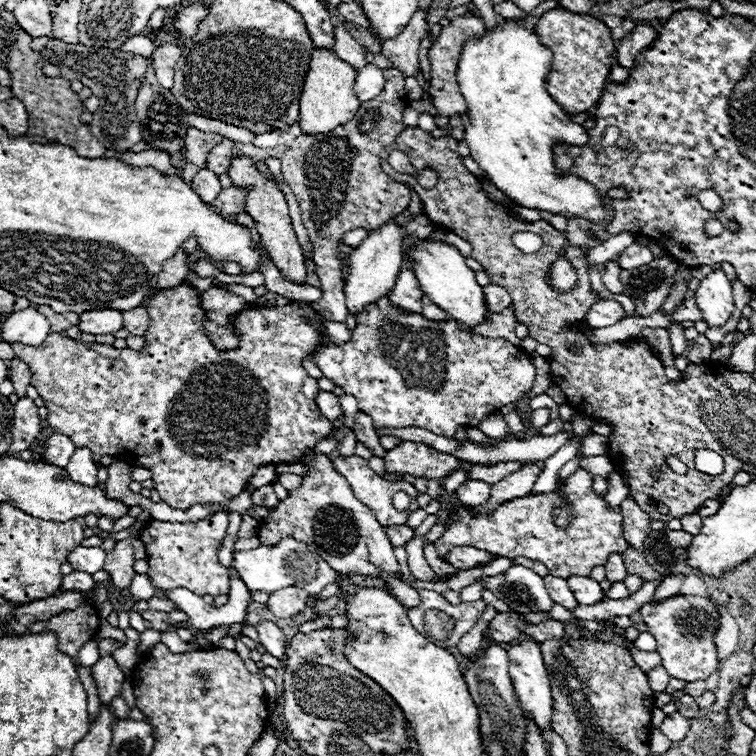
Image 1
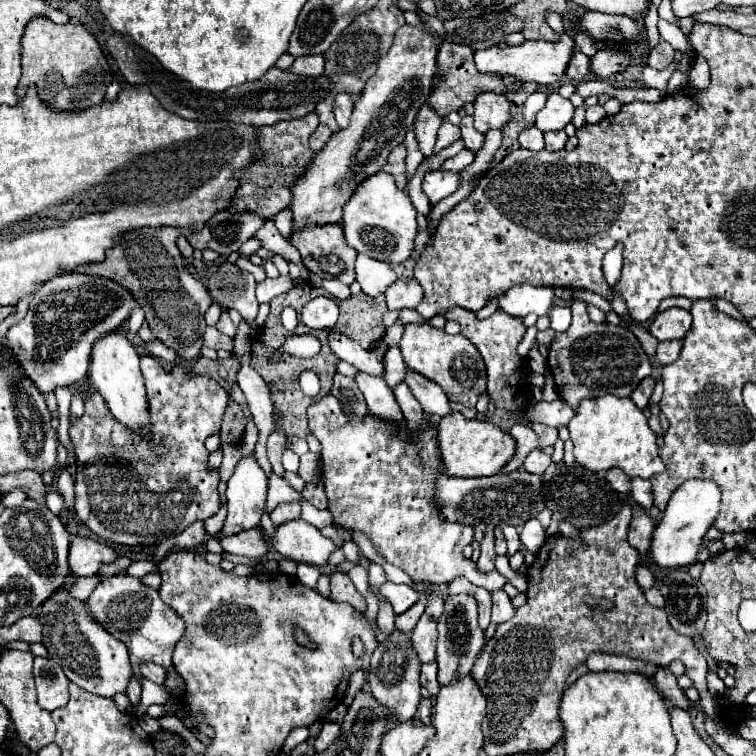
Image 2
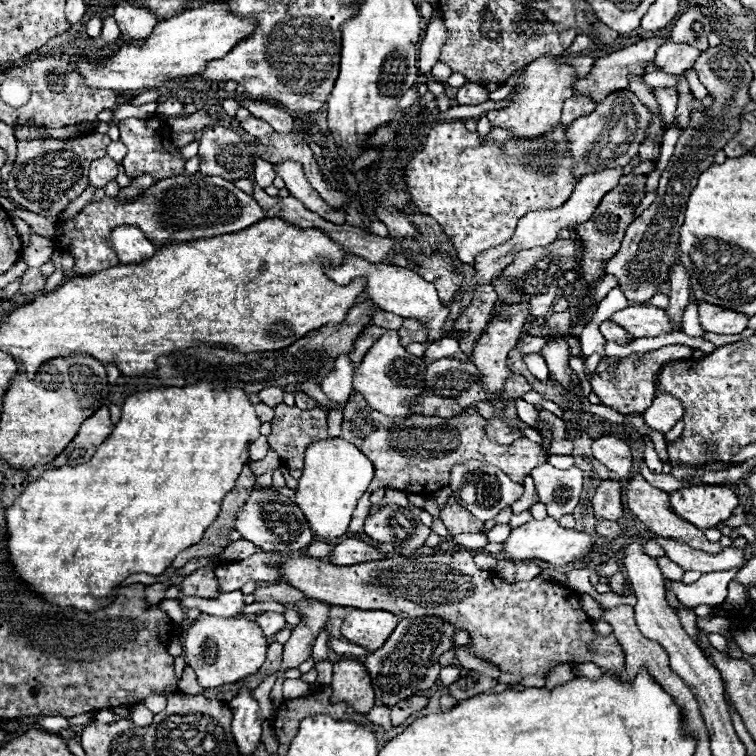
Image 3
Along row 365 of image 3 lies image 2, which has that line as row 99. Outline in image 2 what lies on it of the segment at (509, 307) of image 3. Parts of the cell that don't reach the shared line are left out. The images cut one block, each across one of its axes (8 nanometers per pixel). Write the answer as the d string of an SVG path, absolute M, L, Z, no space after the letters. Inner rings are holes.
M482 92L474 100L474 128L478 132L488 132L490 128L504 126L510 120L510 106L504 94Z

